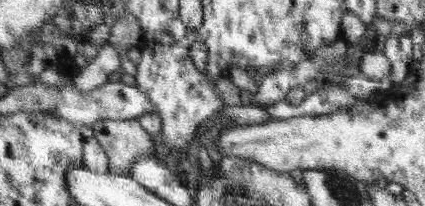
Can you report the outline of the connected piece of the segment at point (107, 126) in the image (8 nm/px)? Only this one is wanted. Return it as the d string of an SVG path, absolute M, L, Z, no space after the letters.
M101 119L91 125L94 138L108 154L109 171L127 174L141 157L153 155L153 141L137 119Z

